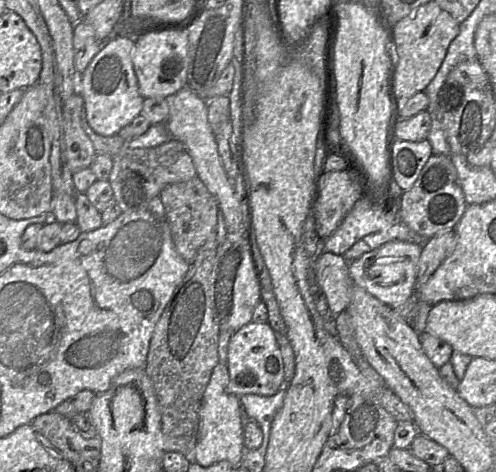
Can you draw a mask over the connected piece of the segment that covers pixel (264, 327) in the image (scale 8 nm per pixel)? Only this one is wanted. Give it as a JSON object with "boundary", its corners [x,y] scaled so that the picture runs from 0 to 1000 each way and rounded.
{"boundary":[[[504,682],[470,706],[458,746],[458,780],[462,788],[462,826],[480,841],[496,835],[550,839],[573,807],[573,771],[567,744],[548,693],[534,684]]]}

